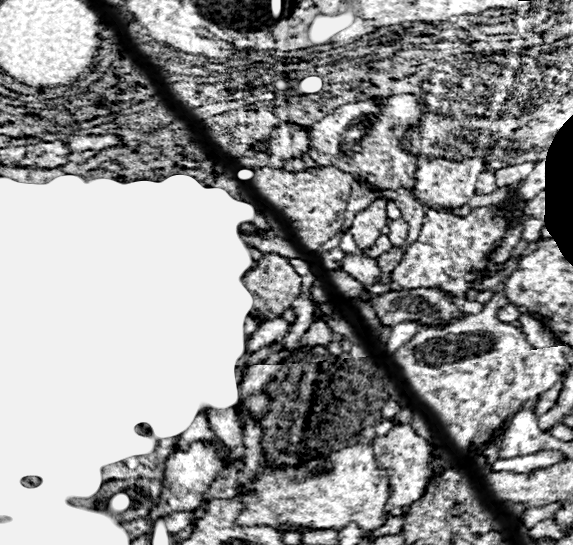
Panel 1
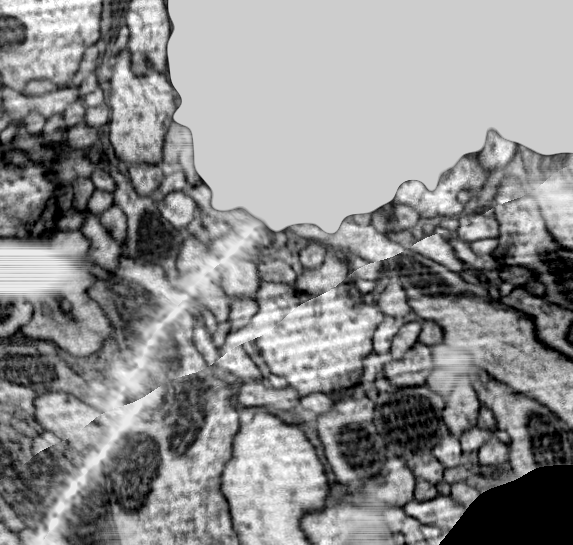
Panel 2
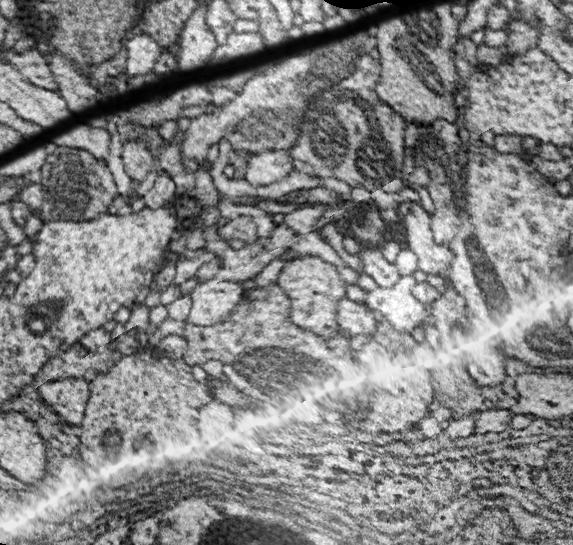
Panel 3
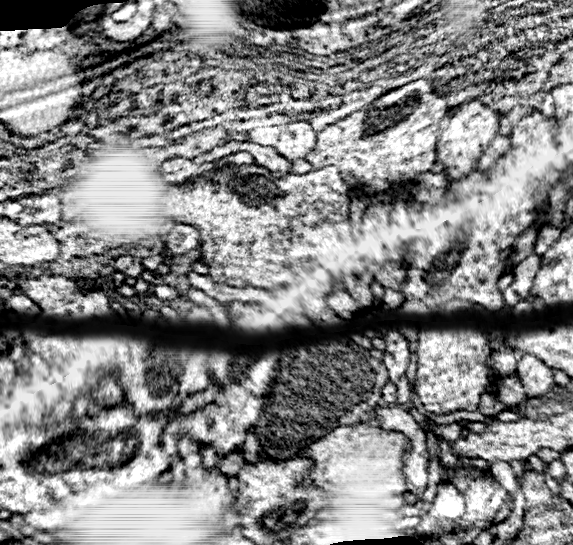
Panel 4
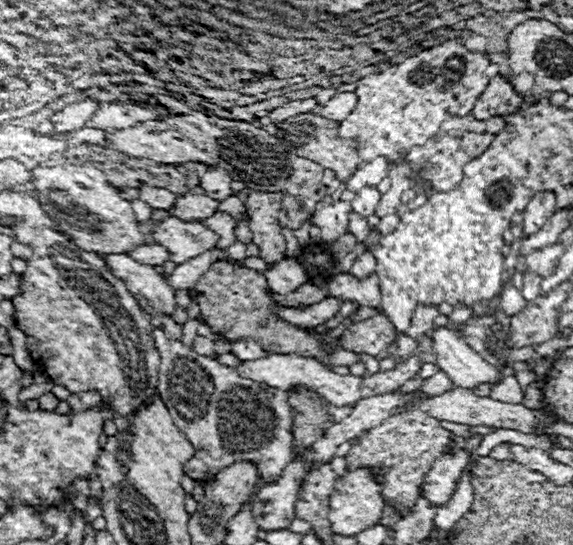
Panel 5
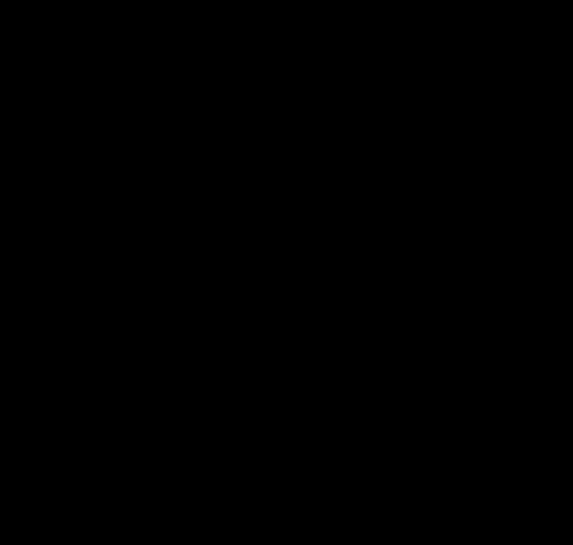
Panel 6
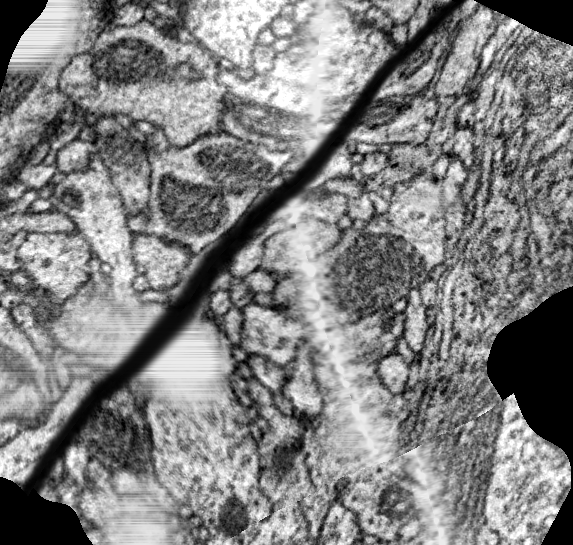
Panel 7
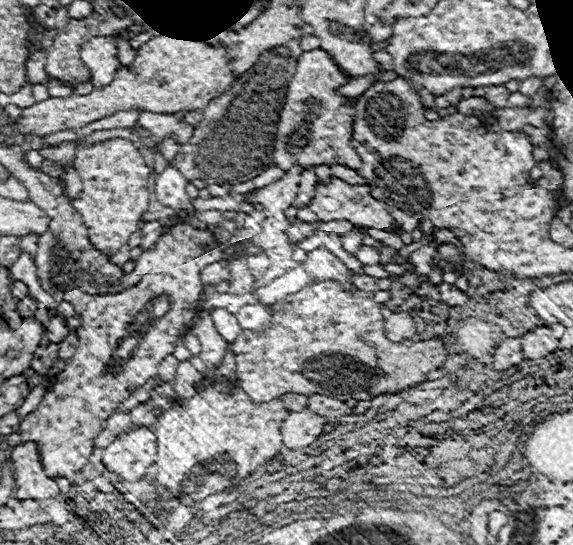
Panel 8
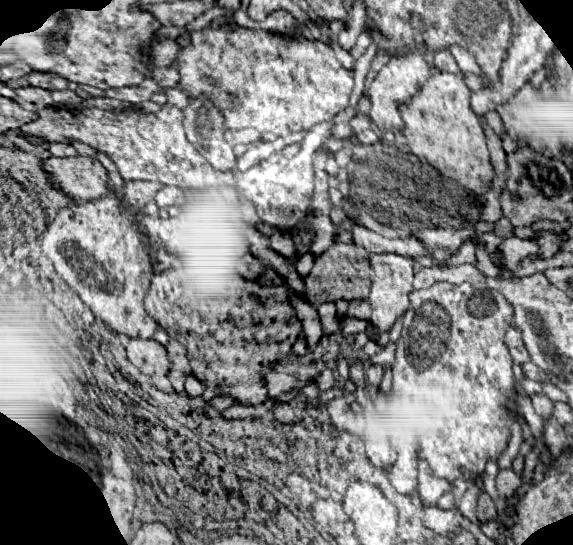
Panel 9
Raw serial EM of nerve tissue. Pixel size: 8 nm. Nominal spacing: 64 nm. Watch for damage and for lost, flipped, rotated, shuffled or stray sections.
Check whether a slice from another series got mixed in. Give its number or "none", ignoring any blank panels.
2

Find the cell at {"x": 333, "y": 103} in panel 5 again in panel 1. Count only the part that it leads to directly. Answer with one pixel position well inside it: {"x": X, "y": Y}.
{"x": 291, "y": 139}

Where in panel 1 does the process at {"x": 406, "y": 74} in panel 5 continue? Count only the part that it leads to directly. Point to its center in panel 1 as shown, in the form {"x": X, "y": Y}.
{"x": 365, "y": 144}

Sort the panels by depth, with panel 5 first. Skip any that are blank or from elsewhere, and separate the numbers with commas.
5, 7, 3, 8, 4, 9, 1

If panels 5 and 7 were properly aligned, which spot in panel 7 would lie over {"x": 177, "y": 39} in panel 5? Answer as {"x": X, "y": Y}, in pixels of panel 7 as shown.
{"x": 517, "y": 277}

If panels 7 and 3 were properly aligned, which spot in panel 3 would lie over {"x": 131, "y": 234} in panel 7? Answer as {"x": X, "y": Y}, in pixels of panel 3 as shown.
{"x": 272, "y": 73}

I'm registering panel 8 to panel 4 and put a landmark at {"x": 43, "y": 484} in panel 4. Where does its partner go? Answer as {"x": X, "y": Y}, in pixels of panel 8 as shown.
{"x": 496, "y": 40}

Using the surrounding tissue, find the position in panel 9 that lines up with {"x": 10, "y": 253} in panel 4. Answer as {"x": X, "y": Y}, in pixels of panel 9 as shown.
{"x": 384, "y": 526}

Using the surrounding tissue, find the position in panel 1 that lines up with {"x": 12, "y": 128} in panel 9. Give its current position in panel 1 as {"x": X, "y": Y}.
{"x": 536, "y": 163}

